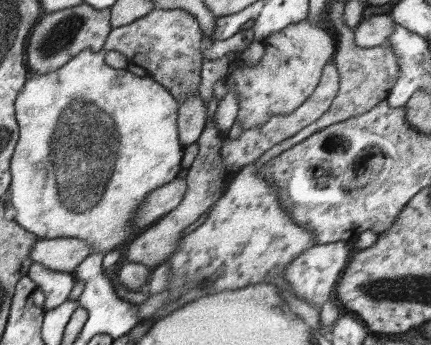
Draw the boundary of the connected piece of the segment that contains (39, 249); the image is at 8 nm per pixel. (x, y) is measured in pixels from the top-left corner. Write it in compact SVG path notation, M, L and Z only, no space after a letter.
M58 237L56 239L37 239L30 250L30 262L40 263L52 271L72 273L94 249L76 237Z

